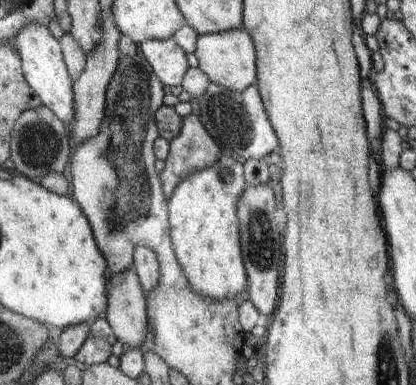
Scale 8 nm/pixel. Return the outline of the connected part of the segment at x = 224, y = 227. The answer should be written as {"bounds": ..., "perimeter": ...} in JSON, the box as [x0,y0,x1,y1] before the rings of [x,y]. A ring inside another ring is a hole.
{"bounds":[168,152,247,299],"perimeter":[[[230,152],[205,169],[185,177],[168,200],[170,237],[189,287],[207,299],[241,299],[247,273],[241,252],[237,203],[245,189],[244,167]]]}

